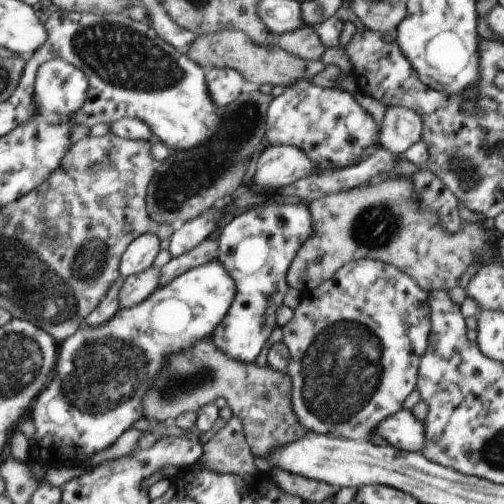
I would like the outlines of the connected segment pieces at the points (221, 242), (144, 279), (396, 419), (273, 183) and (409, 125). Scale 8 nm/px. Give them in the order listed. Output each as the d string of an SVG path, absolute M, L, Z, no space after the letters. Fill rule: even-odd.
M293 201L265 202L237 214L228 222L218 238L218 258L236 285L234 300L218 324L211 339L228 358L238 362L254 362L262 352L272 330L277 327L276 310L288 292L287 272L302 244L312 234L308 204Z
M154 266L126 277L118 296L120 308L130 308L144 302L158 287L160 287L160 272L159 268Z
M405 408L392 414L390 418L384 418L374 434L406 452L424 452L426 446L424 422L418 420L412 410Z
M278 144L261 153L252 182L260 190L272 192L312 174L316 175L316 166L302 148L292 144Z
M390 106L385 110L379 140L381 146L394 154L403 154L410 146L420 141L422 118L408 108Z

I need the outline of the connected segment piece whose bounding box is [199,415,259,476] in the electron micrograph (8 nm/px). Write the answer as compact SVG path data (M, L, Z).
M233 415L224 428L220 428L203 444L204 454L199 458L200 468L216 470L220 474L256 474L254 455L246 444L243 423Z

